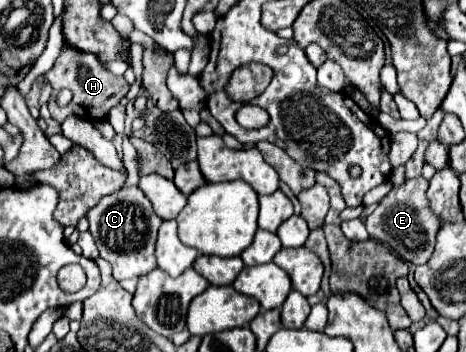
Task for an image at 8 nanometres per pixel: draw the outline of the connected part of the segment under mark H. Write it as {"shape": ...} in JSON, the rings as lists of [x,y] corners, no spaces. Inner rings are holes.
{"shape":[[[63,42],[61,46],[61,52],[59,52],[59,58],[55,60],[53,68],[49,72],[43,74],[45,80],[51,84],[53,92],[57,92],[59,88],[69,88],[73,92],[73,100],[65,106],[65,108],[57,108],[53,102],[49,106],[49,112],[51,116],[57,120],[57,122],[63,122],[67,116],[79,116],[79,118],[85,118],[89,122],[97,122],[97,120],[103,120],[109,112],[109,108],[117,106],[119,100],[127,94],[129,90],[129,84],[125,82],[125,78],[117,78],[115,74],[111,74],[99,60],[95,54],[89,54],[89,52],[79,52],[77,48],[69,48],[67,42]]]}

